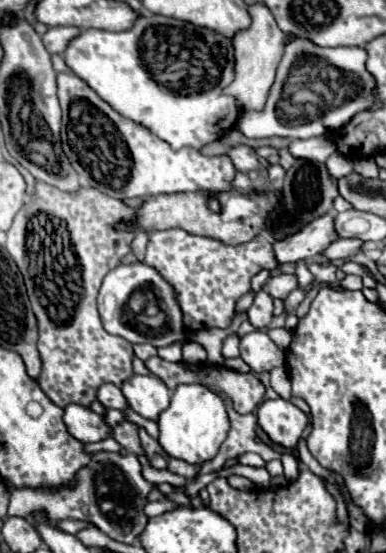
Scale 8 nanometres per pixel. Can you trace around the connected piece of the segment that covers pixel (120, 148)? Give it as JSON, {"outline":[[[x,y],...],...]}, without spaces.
{"outline":[[[71,71],[57,73],[57,87],[63,111],[61,145],[85,185],[99,189],[113,199],[141,199],[197,189],[211,189],[213,193],[221,193],[231,189],[235,167],[227,155],[205,157],[191,147],[173,151],[147,127],[121,117]]]}

